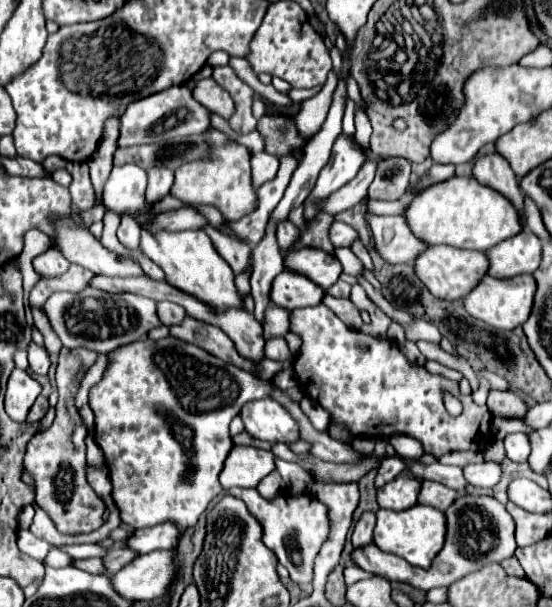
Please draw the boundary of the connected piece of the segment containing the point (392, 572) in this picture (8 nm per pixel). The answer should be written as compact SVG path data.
M458 494L458 498L444 510L446 516L446 542L442 550L432 560L430 568L416 568L408 564L398 564L398 556L386 554L378 550L376 544L368 544L364 548L356 548L352 552L354 562L374 574L382 576L390 582L404 582L418 590L432 590L440 586L450 586L452 582L464 578L466 574L478 572L482 566L492 562L502 562L504 558L510 558L516 550L514 542L514 520L494 496L480 496L480 494Z

